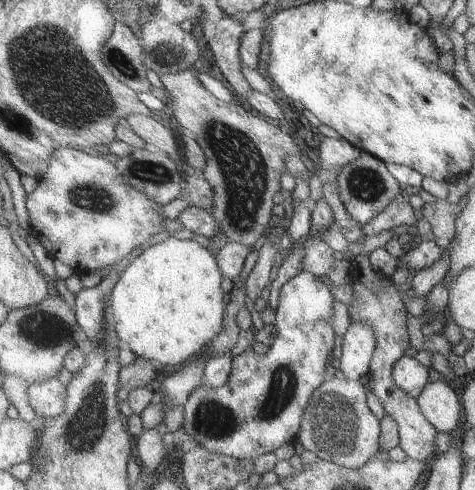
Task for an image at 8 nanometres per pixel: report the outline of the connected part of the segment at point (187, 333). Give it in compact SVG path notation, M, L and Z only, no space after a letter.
M169 238L159 246L149 246L121 272L121 280L113 292L115 296L111 308L121 340L129 344L137 358L147 358L159 366L179 366L191 356L201 356L203 350L207 350L207 346L211 346L213 340L225 330L227 306L223 278L225 274L219 266L219 258L195 240Z

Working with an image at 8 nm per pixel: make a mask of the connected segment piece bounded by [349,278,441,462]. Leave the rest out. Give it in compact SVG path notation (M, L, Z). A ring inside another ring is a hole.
M385 278L385 284L377 292L371 290L369 286L365 286L363 282L353 284L353 290L355 290L355 300L353 300L353 306L349 306L351 324L357 324L357 322L371 324L375 328L377 340L379 340L377 352L375 352L375 358L373 358L373 364L371 364L371 372L367 374L365 384L381 400L385 412L399 422L403 452L409 458L415 458L417 462L429 462L437 454L437 436L441 432L423 414L423 408L421 408L419 400L395 382L395 364L403 358L405 350L411 346L409 330L407 330L409 314L407 314L407 308L405 308L405 294L391 282L391 278Z

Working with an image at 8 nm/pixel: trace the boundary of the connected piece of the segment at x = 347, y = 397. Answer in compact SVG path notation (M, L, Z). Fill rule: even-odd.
M327 380L315 390L309 400L309 408L303 416L303 428L297 434L305 450L317 454L319 460L335 462L349 470L361 470L381 454L383 422L373 414L367 404L367 392L363 380Z

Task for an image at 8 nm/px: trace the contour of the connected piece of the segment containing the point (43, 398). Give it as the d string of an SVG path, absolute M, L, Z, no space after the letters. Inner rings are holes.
M53 378L43 384L33 384L29 388L29 396L31 396L31 404L33 404L35 412L39 416L47 418L47 422L49 422L49 420L61 416L63 410L67 408L69 386L63 384L59 378Z

